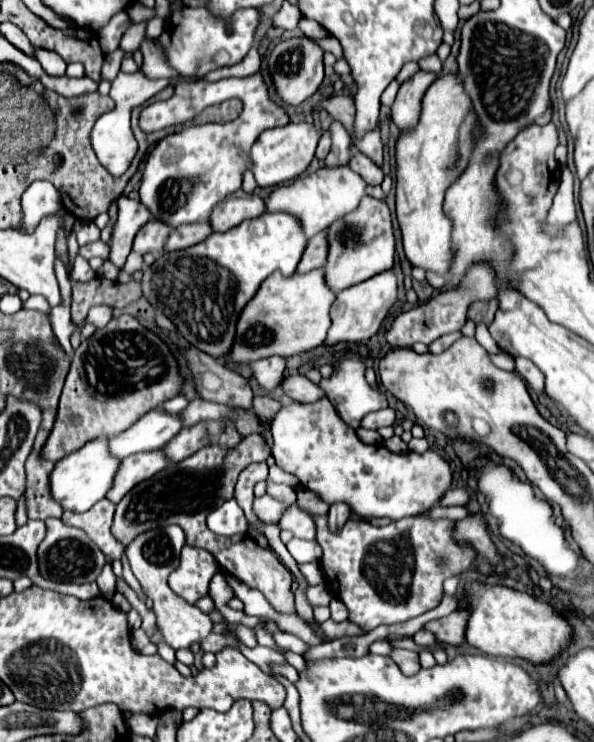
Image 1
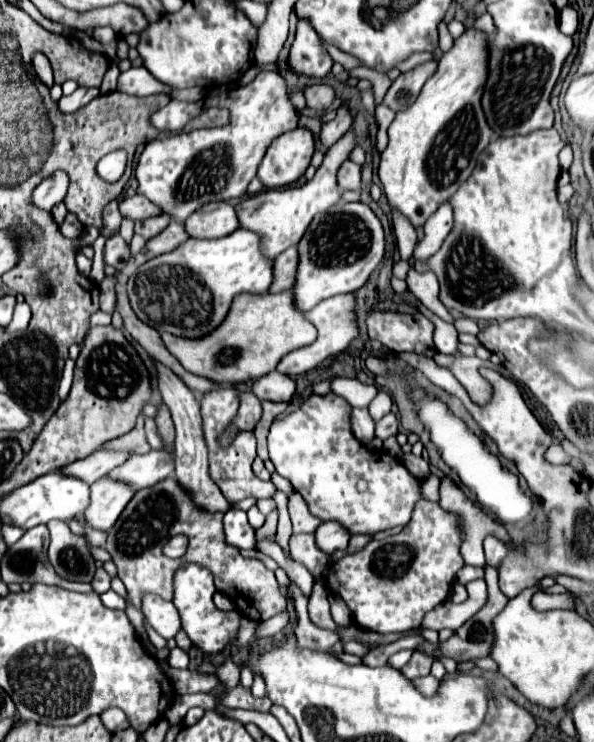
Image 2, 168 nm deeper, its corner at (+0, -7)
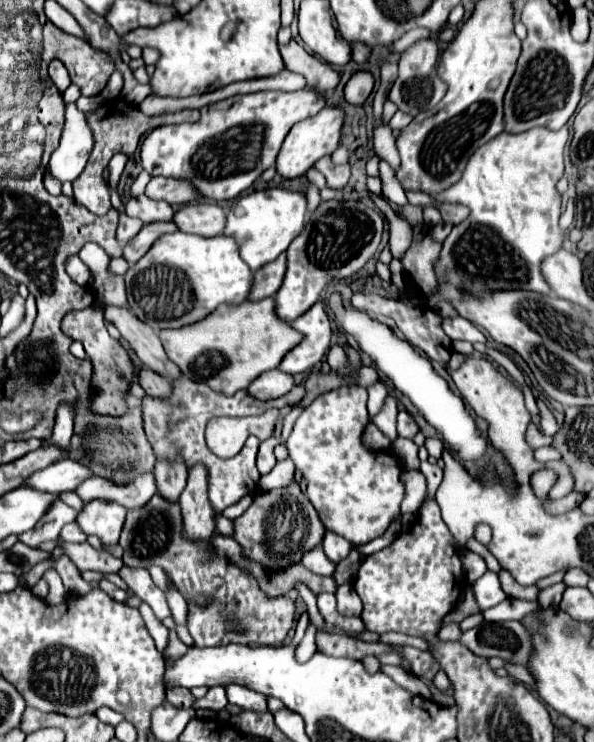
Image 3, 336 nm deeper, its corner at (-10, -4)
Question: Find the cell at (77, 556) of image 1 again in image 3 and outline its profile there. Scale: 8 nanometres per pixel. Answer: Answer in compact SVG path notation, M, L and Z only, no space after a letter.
M75 523L65 525L65 527L61 529L59 541L83 541L83 533L81 533L79 529L75 529Z

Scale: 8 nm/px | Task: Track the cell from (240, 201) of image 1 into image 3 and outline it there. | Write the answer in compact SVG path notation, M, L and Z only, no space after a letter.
M187 203L171 219L179 231L213 237L223 233L225 211L215 203Z

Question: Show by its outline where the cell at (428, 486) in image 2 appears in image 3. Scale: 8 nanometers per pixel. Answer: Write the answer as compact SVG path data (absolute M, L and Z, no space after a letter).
M409 469L403 471L401 481L405 485L405 495L401 501L401 513L415 513L427 495L427 481L425 481L423 473L409 471Z

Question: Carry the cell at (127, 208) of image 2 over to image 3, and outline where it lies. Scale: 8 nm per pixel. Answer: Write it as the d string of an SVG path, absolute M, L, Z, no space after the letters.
M153 177L147 185L145 195L157 201L163 199L169 205L185 205L199 197L195 187L187 179L177 177Z

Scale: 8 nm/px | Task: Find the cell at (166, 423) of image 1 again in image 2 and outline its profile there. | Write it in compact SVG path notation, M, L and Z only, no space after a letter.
M97 450L93 452L93 456L87 456L85 460L77 460L65 466L63 472L69 472L69 476L81 476L81 480L87 480L87 484L93 484L93 480L107 476L113 468L125 464L129 458L131 458L131 452Z

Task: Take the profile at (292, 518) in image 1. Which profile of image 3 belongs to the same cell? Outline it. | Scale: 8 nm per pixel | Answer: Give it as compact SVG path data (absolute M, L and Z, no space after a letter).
M315 547L311 553L305 553L301 563L305 569L309 569L311 573L317 573L317 575L331 575L335 571L335 563L327 561L321 547Z

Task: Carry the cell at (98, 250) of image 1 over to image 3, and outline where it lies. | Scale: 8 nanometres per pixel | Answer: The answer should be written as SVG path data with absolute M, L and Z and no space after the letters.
M121 213L121 215L119 215L119 227L117 227L117 241L119 241L121 245L125 245L131 237L135 237L135 233L139 233L141 227L143 227L143 221Z

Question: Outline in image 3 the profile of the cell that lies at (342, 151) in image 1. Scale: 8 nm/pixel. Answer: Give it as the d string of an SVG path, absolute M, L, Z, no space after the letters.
M357 71L345 85L345 99L353 105L361 105L373 91L373 75L369 71Z

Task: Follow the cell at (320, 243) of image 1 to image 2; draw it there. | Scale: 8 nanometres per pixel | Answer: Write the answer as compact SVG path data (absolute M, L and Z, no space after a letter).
M297 246L293 248L287 248L285 252L281 252L277 258L277 264L275 264L275 282L273 282L273 288L269 288L271 292L283 292L283 290L291 290L295 286L295 280L297 280L297 266L299 266L299 252L297 252Z

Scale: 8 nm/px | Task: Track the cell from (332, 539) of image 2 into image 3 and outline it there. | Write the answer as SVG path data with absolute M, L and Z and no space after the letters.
M325 533L321 547L323 547L323 553L327 555L327 559L333 563L339 563L351 551L351 543L343 541L343 537L339 537L337 533Z

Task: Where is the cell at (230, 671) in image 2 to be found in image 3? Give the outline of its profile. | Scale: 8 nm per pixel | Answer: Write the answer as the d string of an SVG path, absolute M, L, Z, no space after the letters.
M211 687L209 693L203 699L195 701L195 709L205 707L205 709L213 709L213 711L221 711L227 705L227 697L225 697L225 687Z

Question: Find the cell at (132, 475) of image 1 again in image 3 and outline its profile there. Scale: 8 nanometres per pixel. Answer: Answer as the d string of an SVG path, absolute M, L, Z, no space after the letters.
M91 501L79 511L75 523L85 535L97 535L105 545L113 545L125 523L125 509L119 503Z

